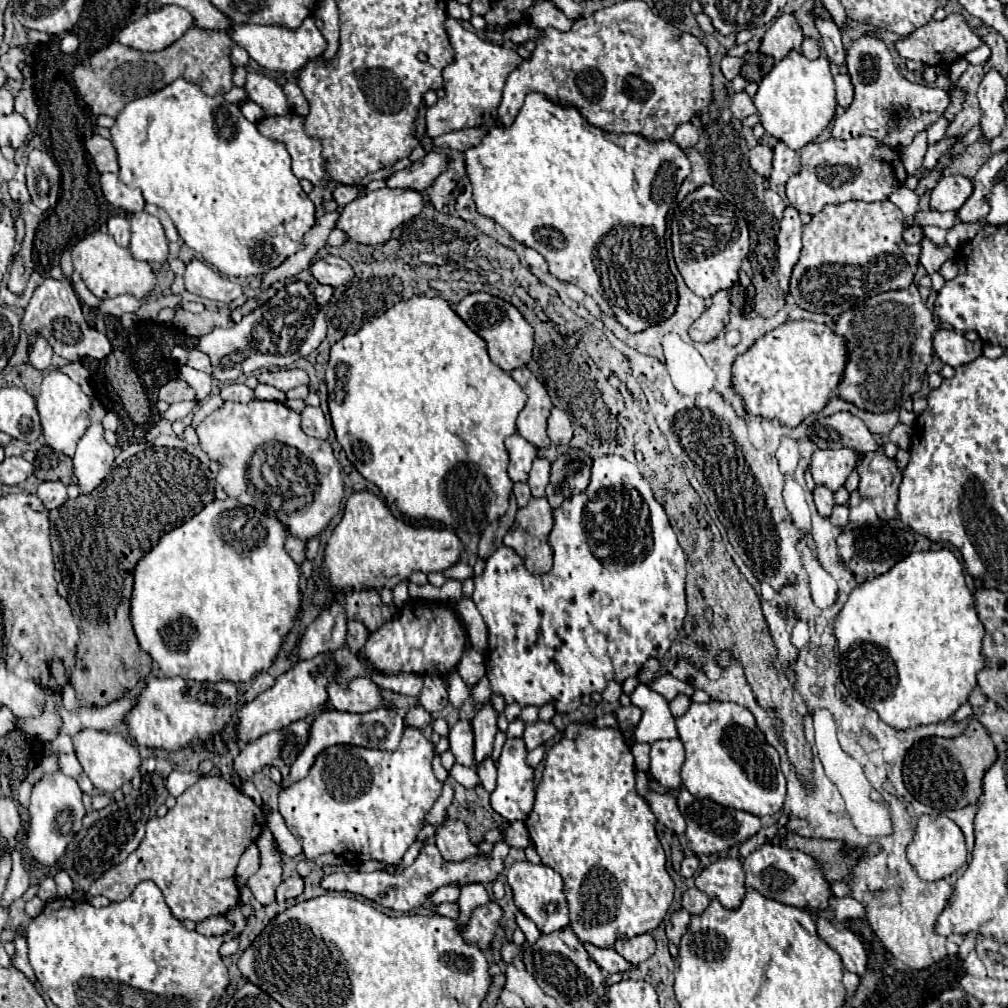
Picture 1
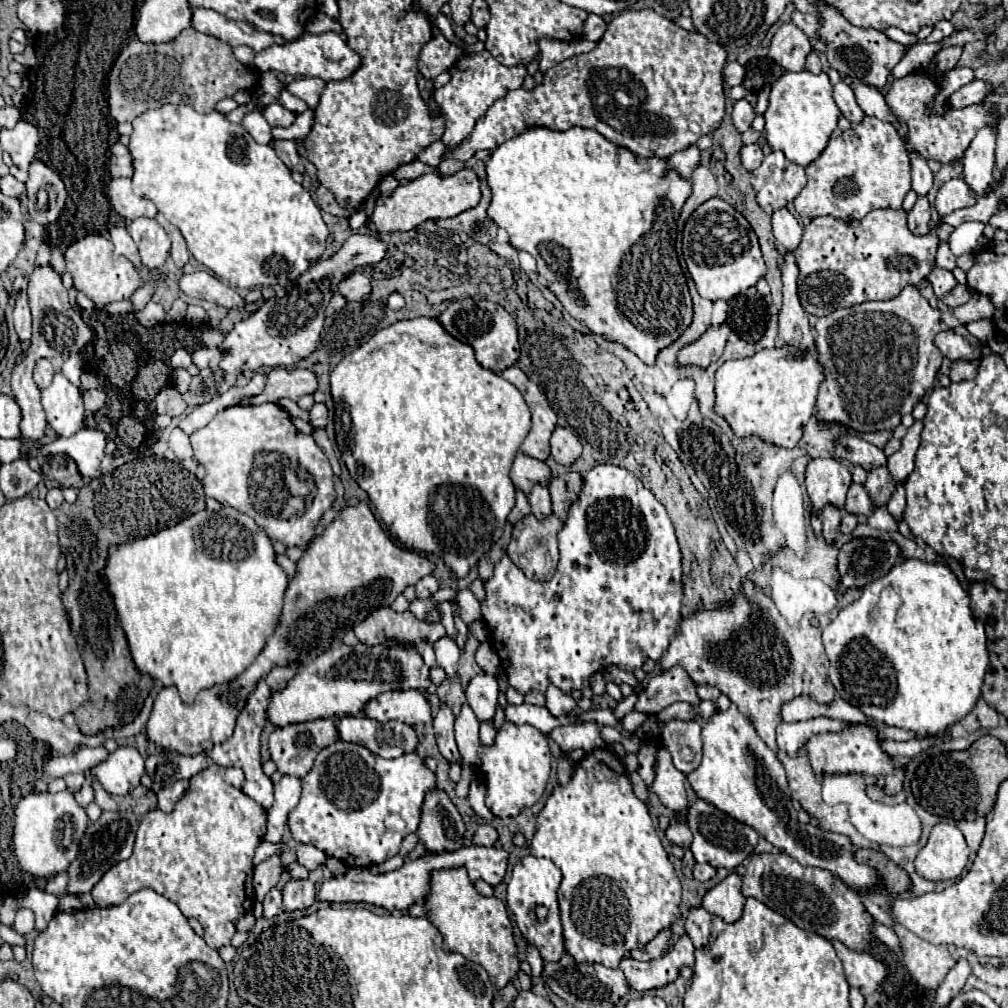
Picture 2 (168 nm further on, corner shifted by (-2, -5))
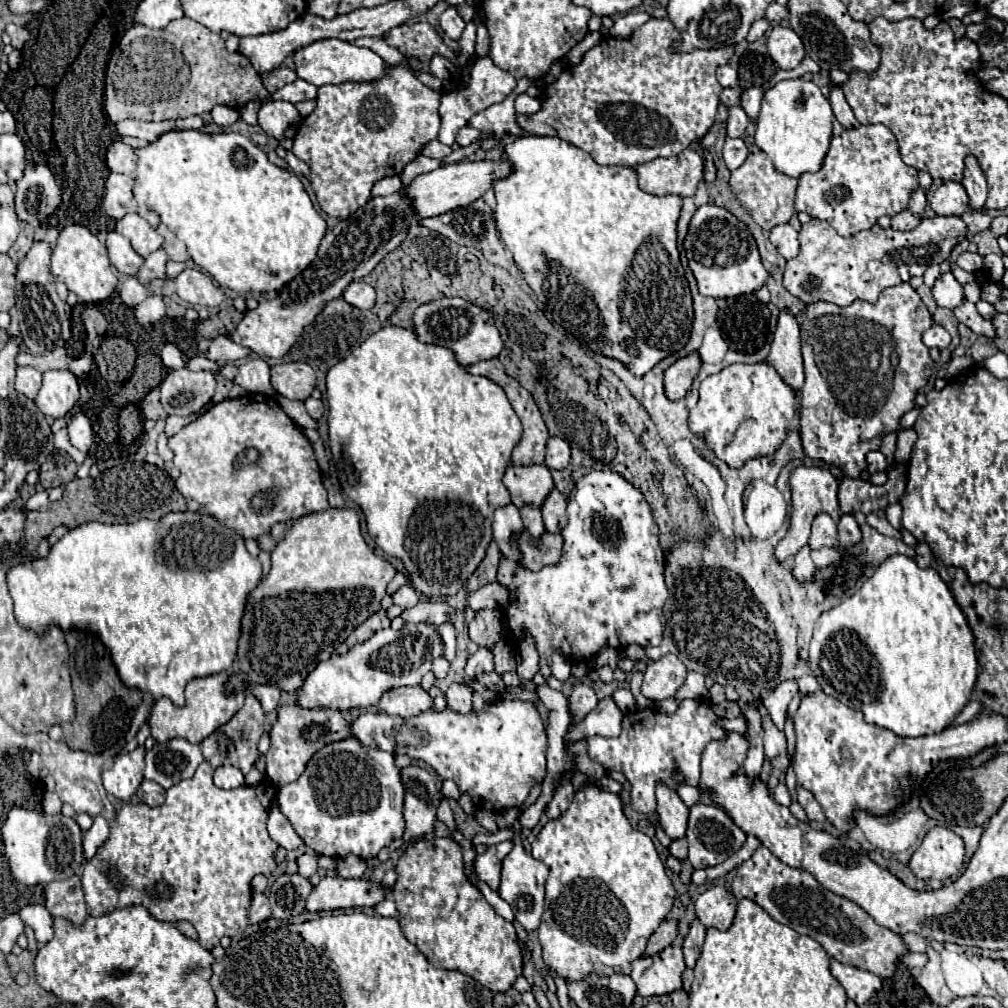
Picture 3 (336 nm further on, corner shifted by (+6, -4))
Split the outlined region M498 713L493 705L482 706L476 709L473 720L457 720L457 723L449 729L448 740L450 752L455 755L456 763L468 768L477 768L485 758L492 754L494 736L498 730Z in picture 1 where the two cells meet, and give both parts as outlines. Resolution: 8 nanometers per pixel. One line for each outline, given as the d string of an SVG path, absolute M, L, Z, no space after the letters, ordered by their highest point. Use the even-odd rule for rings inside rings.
M493 705L482 706L475 711L472 727L475 738L476 765L492 755L493 740L498 730L498 715Z
M457 720L457 723L449 729L448 740L450 752L455 755L457 764L468 768L477 768L472 721Z

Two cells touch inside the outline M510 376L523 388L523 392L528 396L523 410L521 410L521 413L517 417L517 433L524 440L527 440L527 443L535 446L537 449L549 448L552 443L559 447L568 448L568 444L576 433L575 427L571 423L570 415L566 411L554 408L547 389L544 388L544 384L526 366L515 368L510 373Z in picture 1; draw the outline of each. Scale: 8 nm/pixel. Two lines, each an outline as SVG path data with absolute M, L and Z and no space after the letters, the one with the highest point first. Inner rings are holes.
M526 366L515 368L510 376L528 396L523 410L517 417L517 433L537 449L549 448L552 442L548 435L548 419L554 404L547 389Z
M552 409L548 419L548 435L550 441L556 446L568 448L568 444L576 433L570 415L566 411Z

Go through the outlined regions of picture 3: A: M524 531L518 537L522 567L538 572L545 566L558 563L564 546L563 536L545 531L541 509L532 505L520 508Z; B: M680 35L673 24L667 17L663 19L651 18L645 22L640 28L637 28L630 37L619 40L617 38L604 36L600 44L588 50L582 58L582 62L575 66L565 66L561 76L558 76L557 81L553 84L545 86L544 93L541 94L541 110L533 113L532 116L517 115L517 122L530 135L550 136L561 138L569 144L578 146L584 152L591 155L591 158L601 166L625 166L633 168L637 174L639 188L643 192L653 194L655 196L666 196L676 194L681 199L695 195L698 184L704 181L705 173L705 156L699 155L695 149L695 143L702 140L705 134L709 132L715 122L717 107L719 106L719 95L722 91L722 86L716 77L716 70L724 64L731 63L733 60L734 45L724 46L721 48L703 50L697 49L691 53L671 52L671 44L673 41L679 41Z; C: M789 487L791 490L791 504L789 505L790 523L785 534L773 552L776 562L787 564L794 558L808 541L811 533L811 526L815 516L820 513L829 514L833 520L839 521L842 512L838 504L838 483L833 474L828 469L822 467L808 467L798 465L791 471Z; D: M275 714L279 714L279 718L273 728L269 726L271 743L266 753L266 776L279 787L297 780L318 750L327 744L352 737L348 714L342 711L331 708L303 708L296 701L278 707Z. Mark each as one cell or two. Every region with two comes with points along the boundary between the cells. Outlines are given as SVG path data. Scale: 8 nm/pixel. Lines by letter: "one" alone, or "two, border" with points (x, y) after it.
A: two, border (524, 531), (533, 540), (536, 540), (545, 532)
B: two, border (692, 146), (687, 146), (677, 155), (658, 156), (638, 163), (633, 168)
C: one
D: one

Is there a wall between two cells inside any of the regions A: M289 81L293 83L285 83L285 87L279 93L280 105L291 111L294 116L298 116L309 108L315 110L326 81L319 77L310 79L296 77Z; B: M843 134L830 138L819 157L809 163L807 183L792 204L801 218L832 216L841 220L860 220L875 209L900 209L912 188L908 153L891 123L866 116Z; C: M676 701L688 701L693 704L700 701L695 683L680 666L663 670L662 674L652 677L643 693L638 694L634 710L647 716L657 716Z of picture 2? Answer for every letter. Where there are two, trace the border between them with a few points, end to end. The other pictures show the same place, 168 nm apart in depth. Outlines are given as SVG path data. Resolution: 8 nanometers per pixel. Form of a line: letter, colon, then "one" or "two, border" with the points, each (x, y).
A: two, border (285, 86), (291, 93), (298, 96), (310, 107)
B: one
C: one

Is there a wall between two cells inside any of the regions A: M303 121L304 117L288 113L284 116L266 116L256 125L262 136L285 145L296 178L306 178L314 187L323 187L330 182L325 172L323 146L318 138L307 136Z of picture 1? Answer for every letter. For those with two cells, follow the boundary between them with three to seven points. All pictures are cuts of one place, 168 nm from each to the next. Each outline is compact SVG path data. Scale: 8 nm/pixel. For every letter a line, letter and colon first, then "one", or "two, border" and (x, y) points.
A: one

